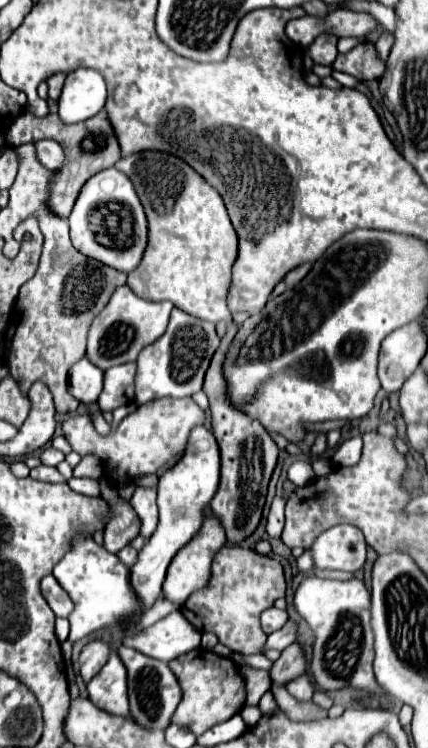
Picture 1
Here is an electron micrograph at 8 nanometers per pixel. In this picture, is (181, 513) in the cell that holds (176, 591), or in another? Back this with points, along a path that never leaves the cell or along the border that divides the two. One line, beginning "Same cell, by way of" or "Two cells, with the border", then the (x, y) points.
Two cells, with the border (162, 596), (162, 586), (166, 579), (169, 565), (172, 563), (175, 555), (178, 555), (178, 552), (185, 548), (191, 539), (196, 538), (200, 530)

